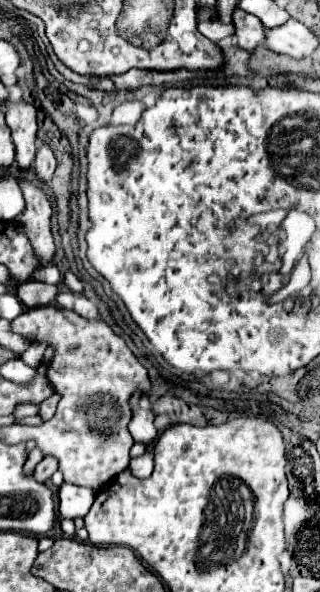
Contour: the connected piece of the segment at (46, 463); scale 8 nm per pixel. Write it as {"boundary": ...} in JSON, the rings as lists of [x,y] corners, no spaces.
{"boundary":[[[44,456],[44,460],[34,470],[34,478],[38,478],[38,482],[46,482],[56,470],[58,470],[58,460],[52,456]]]}

